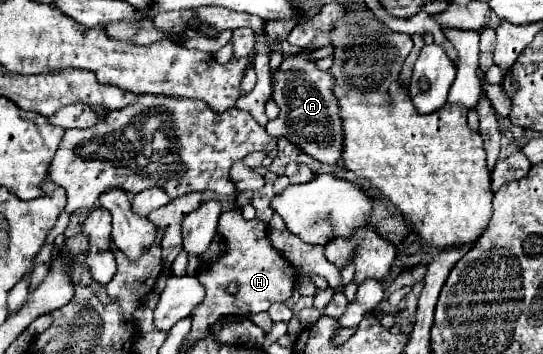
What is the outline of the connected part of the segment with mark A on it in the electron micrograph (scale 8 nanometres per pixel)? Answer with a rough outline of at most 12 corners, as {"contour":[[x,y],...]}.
{"contour":[[304,48],[272,72],[274,138],[342,164],[334,78]]}

